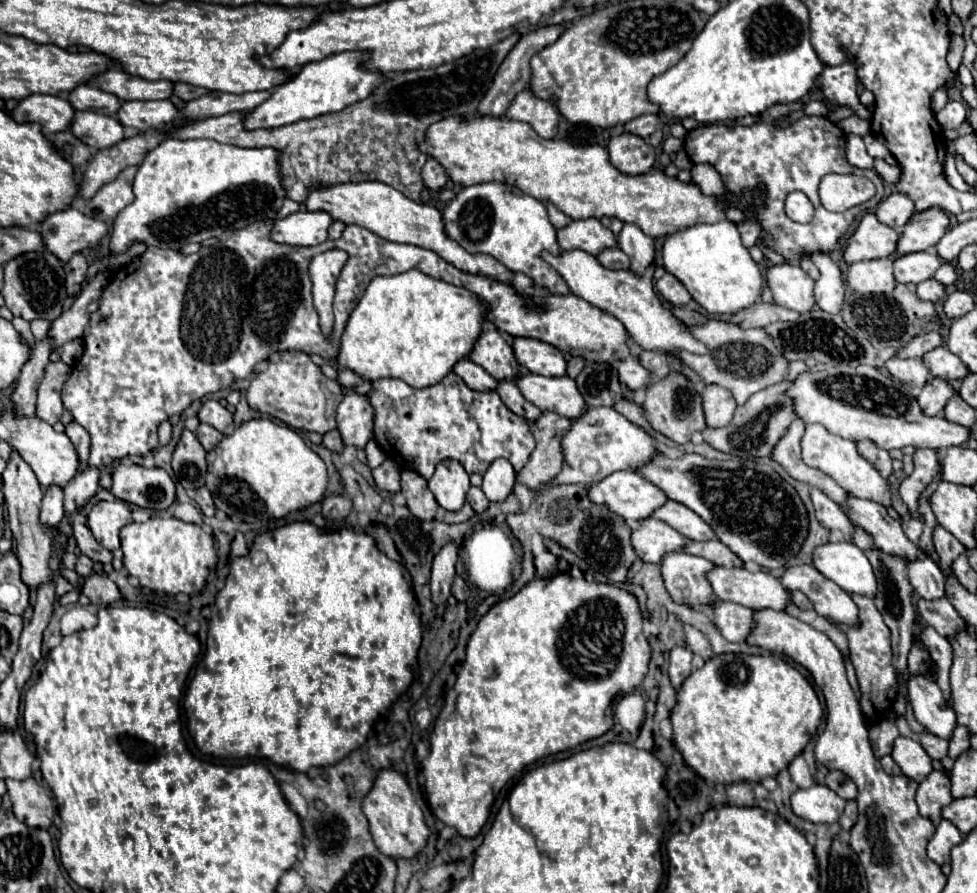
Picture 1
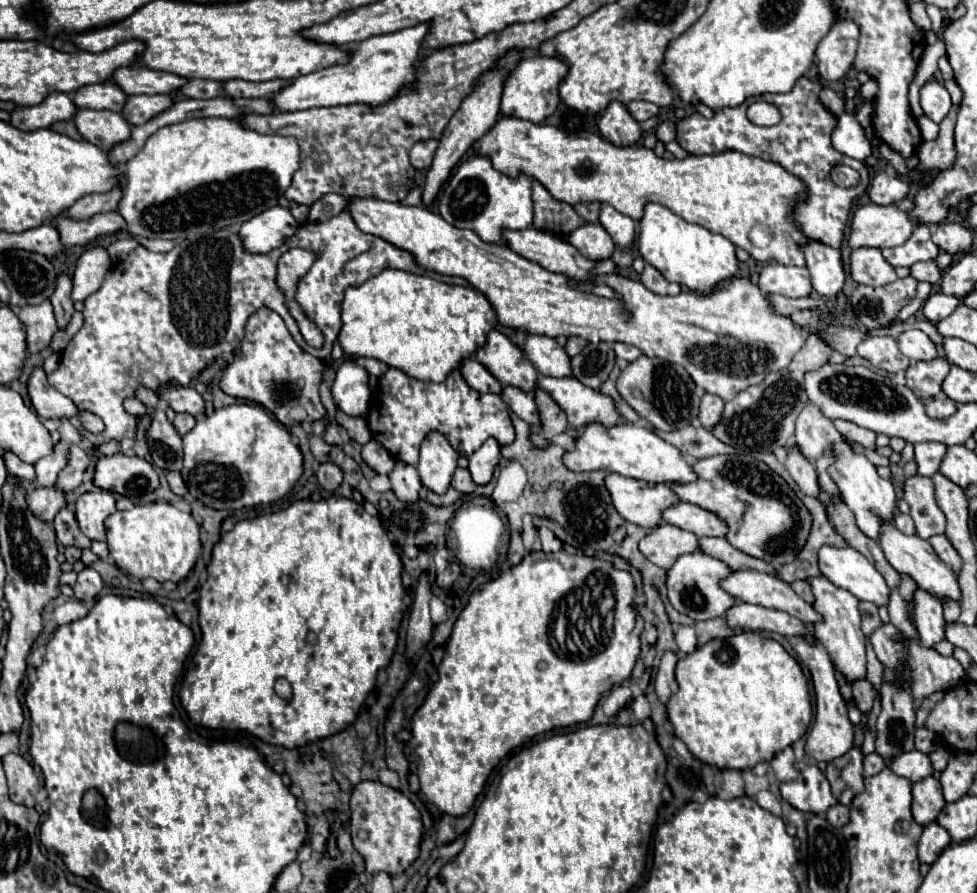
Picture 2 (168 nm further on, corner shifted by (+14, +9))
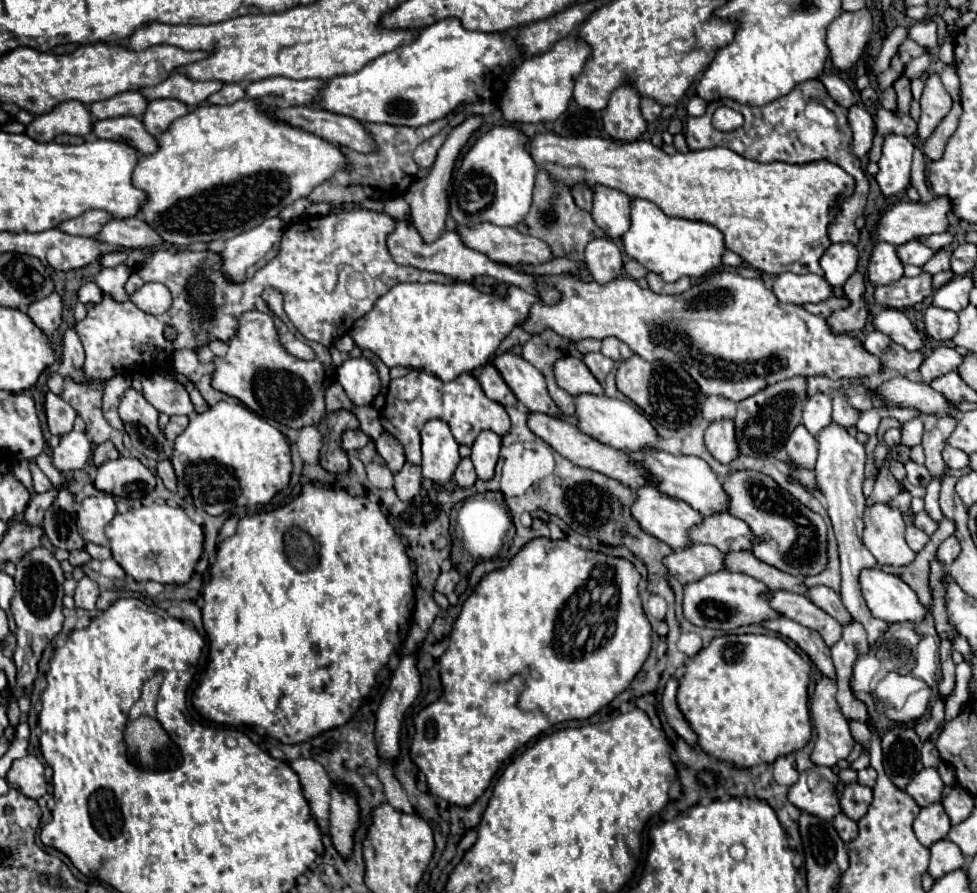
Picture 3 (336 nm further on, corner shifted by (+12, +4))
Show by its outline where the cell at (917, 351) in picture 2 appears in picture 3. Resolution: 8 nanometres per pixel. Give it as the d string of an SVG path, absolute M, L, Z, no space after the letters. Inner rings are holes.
M883 308L881 312L875 314L873 326L875 326L875 330L887 334L893 342L905 346L907 350L925 348L919 332L915 330L915 326L909 322L909 318L901 310Z

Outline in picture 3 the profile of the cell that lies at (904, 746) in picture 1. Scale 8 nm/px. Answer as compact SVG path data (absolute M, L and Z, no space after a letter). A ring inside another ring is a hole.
M925 768L921 770L907 786L907 794L921 806L931 806L935 802L941 802L943 794L943 782L937 774L935 768Z

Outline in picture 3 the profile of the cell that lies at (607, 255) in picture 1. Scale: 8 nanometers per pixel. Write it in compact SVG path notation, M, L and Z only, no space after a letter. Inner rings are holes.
M629 260L629 262L625 264L625 272L627 272L627 276L631 276L633 280L639 280L639 278L647 276L647 268L643 268L637 260Z

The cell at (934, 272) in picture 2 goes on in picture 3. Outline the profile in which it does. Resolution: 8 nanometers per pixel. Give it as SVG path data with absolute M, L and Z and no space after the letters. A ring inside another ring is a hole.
M941 248L941 250L935 252L933 258L923 266L923 272L937 274L937 272L943 272L943 270L949 270L949 268L951 268L951 250Z

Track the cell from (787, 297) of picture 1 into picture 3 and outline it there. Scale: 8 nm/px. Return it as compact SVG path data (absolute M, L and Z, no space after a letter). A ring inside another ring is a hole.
M793 272L779 274L773 282L773 292L781 302L797 304L797 306L817 304L835 294L833 288L827 284L827 280L823 280L821 276L817 276L817 274L801 276L801 274L793 274Z

